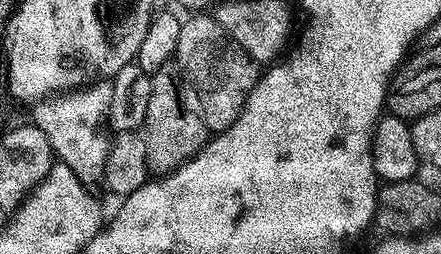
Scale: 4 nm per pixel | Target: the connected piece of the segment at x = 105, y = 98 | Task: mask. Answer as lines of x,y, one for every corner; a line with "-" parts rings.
101,77
85,89
57,96
53,104
44,100
36,100
32,104
30,120
49,138
54,156
69,165
69,169
88,187
94,186
94,182
102,178
104,163
108,157
110,140
103,135
101,129
112,99
113,81

